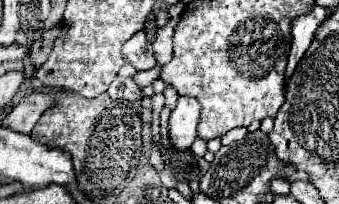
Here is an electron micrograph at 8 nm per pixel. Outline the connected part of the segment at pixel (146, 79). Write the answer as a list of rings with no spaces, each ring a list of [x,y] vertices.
[[[157,64],[155,67],[148,71],[139,71],[137,72],[133,79],[139,87],[145,88],[151,85],[154,80],[159,78],[162,67]]]

